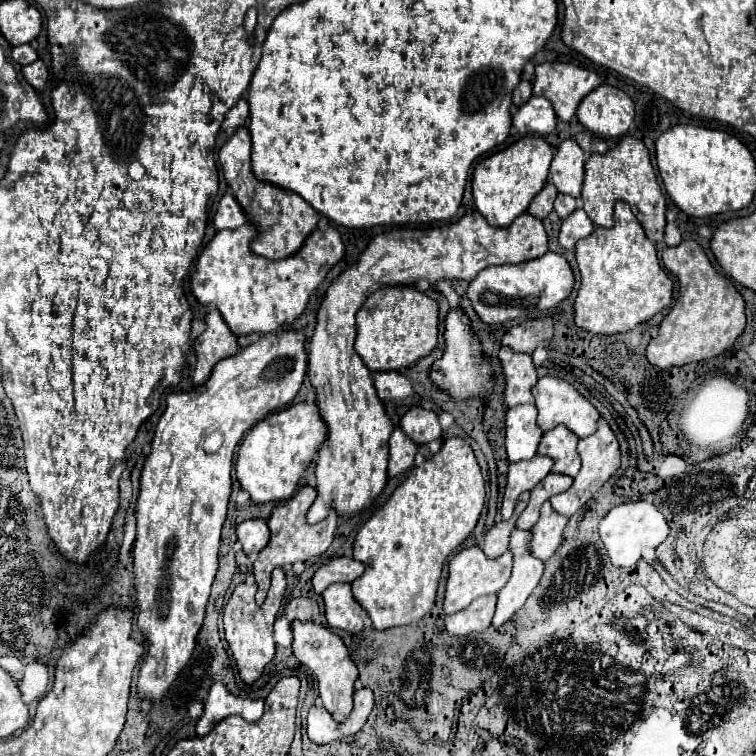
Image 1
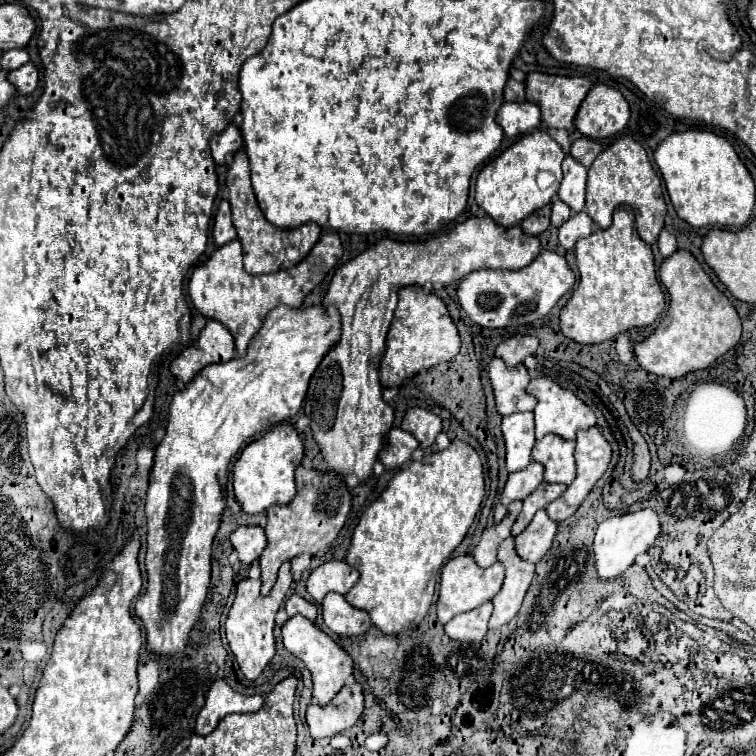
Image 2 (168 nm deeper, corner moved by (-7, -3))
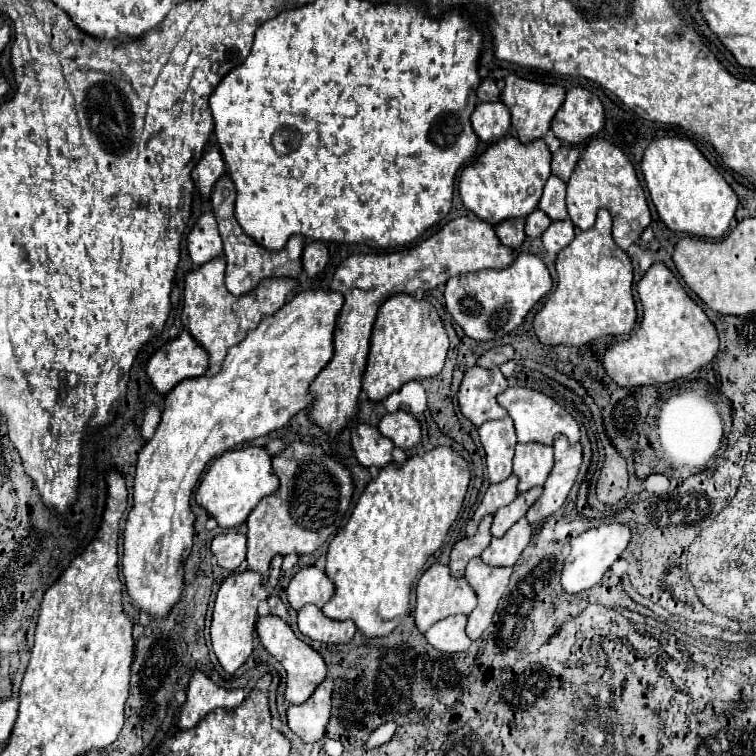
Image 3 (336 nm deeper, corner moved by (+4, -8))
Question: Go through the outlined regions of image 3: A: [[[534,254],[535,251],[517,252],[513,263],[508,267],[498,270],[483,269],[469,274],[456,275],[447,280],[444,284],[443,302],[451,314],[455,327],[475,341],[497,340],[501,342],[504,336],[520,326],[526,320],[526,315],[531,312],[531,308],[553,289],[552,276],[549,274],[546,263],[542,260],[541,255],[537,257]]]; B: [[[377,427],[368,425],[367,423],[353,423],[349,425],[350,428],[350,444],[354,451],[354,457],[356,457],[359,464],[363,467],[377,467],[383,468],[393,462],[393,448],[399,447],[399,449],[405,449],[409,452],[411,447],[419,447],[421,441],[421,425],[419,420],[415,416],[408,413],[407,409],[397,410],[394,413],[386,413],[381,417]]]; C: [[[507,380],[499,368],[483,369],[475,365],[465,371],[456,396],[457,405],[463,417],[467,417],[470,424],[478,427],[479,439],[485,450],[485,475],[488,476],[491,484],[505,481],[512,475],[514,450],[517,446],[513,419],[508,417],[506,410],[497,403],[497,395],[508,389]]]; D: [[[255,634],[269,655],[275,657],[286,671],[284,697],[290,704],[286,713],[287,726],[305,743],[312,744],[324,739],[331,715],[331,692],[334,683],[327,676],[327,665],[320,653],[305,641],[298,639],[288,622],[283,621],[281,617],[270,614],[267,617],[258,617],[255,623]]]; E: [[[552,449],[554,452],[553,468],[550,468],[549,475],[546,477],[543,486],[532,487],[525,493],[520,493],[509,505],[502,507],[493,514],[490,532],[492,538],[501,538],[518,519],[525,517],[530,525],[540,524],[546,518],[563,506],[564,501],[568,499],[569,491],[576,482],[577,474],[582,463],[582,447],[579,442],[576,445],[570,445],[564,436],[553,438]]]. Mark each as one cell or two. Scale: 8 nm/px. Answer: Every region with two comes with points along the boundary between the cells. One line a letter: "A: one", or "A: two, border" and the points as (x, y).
A: one
B: two, border (377, 427), (377, 430), (388, 438), (394, 446)
C: two, border (507, 416), (485, 420), (479, 427)
D: two, border (326, 675), (306, 700), (290, 704)
E: two, border (542, 486), (541, 493), (528, 507), (525, 515)

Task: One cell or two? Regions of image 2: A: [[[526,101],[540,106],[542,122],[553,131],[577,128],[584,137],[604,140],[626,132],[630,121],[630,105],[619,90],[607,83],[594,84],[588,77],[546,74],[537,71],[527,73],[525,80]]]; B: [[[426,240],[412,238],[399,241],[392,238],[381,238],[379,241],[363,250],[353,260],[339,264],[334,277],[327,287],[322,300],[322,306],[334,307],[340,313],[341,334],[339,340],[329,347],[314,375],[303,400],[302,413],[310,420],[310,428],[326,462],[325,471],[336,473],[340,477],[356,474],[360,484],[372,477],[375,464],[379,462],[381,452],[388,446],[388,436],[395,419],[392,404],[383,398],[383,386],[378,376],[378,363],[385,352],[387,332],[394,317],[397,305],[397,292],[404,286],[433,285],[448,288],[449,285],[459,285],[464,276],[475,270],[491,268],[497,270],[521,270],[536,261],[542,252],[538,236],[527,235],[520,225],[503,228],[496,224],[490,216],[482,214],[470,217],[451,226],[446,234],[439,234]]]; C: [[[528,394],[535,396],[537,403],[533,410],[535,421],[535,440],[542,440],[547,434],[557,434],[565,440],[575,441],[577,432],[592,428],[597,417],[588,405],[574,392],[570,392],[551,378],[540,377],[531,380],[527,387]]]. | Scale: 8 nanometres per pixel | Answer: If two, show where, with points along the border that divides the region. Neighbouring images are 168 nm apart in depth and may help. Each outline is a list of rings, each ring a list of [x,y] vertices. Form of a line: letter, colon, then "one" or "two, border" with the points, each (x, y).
A: two, border (594, 84), (581, 101), (575, 114), (573, 121), (575, 127)
B: one
C: one

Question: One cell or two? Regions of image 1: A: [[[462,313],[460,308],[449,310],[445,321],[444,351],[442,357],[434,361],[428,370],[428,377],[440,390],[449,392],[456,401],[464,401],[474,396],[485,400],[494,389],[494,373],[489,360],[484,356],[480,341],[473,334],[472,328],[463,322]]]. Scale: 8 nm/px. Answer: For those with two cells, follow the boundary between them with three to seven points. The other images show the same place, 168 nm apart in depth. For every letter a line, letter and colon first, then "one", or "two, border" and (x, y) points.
A: one

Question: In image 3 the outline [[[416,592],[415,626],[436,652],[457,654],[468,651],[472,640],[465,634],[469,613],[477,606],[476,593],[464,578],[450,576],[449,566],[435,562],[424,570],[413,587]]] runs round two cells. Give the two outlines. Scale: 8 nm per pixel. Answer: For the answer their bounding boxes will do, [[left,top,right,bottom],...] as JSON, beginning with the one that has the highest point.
[[413,562,477,634],[424,614,472,654]]

